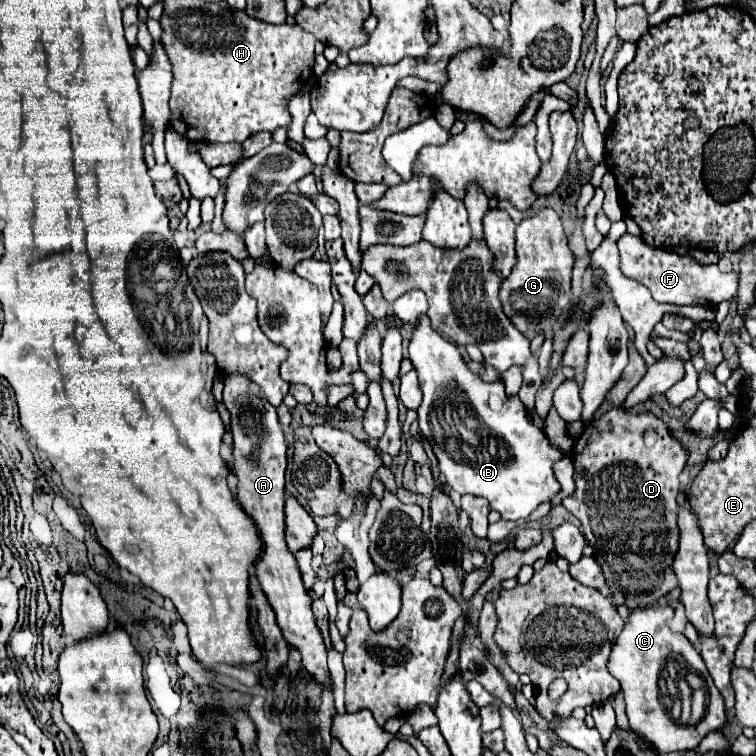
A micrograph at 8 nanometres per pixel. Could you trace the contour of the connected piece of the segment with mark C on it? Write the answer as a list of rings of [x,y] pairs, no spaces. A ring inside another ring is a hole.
[[[670,606],[634,610],[630,614],[622,634],[616,640],[616,644],[612,648],[612,654],[610,654],[610,662],[608,662],[610,674],[614,678],[618,678],[618,682],[622,684],[622,694],[624,694],[624,700],[626,700],[626,716],[628,716],[630,728],[636,734],[650,740],[652,746],[660,754],[694,750],[706,734],[724,730],[728,726],[722,694],[716,690],[713,679],[706,666],[704,666],[702,656],[694,650],[694,646],[688,642],[688,638],[684,634],[674,634],[668,628],[668,620],[672,620],[672,616],[674,616],[674,612],[672,612]],[[668,658],[682,658],[688,670],[700,674],[705,680],[708,690],[707,713],[698,726],[692,726],[692,728],[676,726],[674,720],[666,714],[666,710],[664,710],[664,706],[658,698],[658,678],[660,678],[660,672],[662,672],[664,664],[668,662]]]

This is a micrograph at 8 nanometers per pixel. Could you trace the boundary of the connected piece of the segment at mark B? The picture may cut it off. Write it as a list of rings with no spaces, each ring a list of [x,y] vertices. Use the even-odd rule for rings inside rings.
[[[428,316],[416,324],[408,352],[418,372],[422,390],[418,424],[422,434],[432,444],[432,450],[440,464],[440,474],[452,490],[458,494],[484,496],[490,508],[500,512],[504,520],[528,518],[540,504],[550,502],[560,492],[560,486],[562,492],[550,502],[552,506],[560,504],[562,496],[574,490],[572,458],[566,456],[566,452],[560,448],[552,446],[544,430],[528,422],[526,406],[518,396],[508,396],[502,382],[488,384],[472,374],[466,368],[458,348],[430,328]],[[460,406],[466,406],[464,410],[468,412],[472,410],[476,420],[466,420],[462,414],[460,420],[464,430],[446,436],[446,444],[436,442],[430,420],[444,420],[446,408],[452,408],[456,412]],[[564,456],[566,460],[562,460]],[[558,460],[560,464],[556,466],[554,476],[554,464]]]

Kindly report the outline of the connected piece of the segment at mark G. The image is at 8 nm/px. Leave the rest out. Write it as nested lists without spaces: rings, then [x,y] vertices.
[[[542,208],[516,226],[516,258],[512,274],[500,286],[500,304],[510,322],[532,340],[536,334],[550,334],[570,306],[574,254],[552,208]]]

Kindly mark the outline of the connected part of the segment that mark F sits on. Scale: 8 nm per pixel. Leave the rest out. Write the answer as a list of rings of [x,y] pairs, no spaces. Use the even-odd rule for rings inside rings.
[[[624,234],[618,240],[618,250],[620,250],[622,274],[648,286],[648,290],[652,292],[652,296],[658,302],[670,302],[670,304],[678,304],[678,306],[686,306],[686,304],[716,306],[722,300],[730,300],[738,290],[736,274],[724,274],[718,270],[716,264],[704,266],[704,264],[692,260],[688,254],[680,256],[674,252],[654,248],[648,242],[644,242],[642,238],[636,238],[632,234]]]

